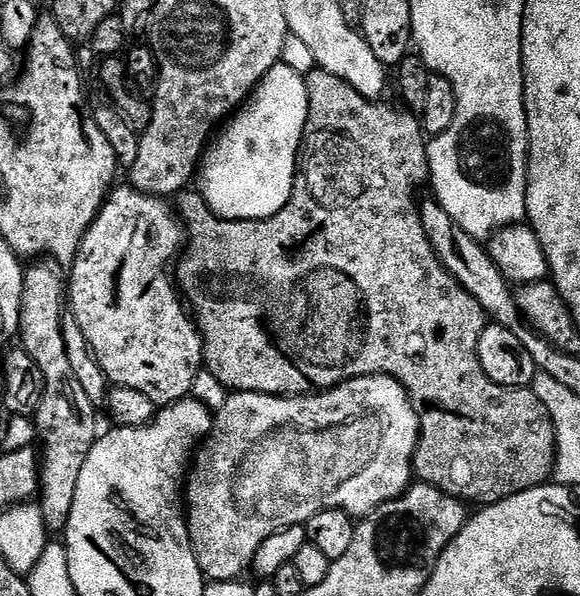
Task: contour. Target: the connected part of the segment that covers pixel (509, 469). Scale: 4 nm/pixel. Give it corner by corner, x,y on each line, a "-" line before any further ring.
314,70
305,76
305,85
307,86
307,102
309,109
307,110
307,122
305,129
301,135
301,150
297,157
297,170
293,178
293,189
291,190
291,198
287,202
287,206
283,206
283,210
279,210
273,216
269,216
266,220
225,220
221,216
216,216
207,206
207,202
201,196
200,191
186,190
177,193
175,197
175,211
183,225
183,232
187,239
183,244
183,251
180,253
179,259
175,264
175,283
188,307
191,309
192,315
195,317
197,331
201,333
201,343
203,345
203,368
207,373
210,372
223,387
229,388
233,392
258,392
259,394
267,394
268,396
308,396
314,392
325,392
329,388
334,388
337,384
343,383
345,380
351,380
355,376
390,376
405,388
405,392
409,395
410,402
413,403
413,410
417,415
417,426
419,435
417,437
417,448
413,451
413,475
422,484
430,484
439,490
443,490
449,496
455,497
457,500
464,502
466,505
484,506
486,504
498,504
507,498
511,498
520,492
526,492
532,488
540,488
553,476
553,468
557,464
557,439
553,434
553,424
551,421
551,412
539,397
533,393
532,387
528,388
504,388
495,382
491,382
491,378
487,378
483,374
483,366
479,366
479,354
477,347
479,346
479,334
485,329
487,317
484,310
479,306
479,302
475,302
475,298
461,288
459,282
450,274
444,266
441,265
437,257
434,256
433,248
429,244
428,236
424,233
421,225
418,205
413,205
413,195
417,192
417,187
423,185
429,179
429,149
427,147
427,137
421,131
420,119
414,113
406,110
404,107
392,108
386,102
378,102
376,100
368,100
363,98
363,94
359,94
350,84
343,82
341,78
335,78
335,74
330,72
322,72

